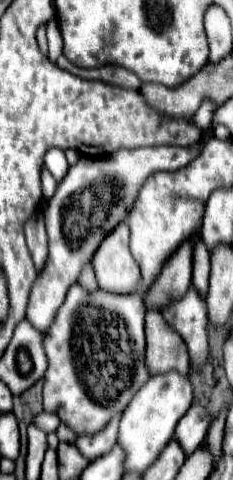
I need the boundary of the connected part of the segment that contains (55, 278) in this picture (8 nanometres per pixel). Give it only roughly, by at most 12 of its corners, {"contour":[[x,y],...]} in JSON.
{"contour":[[190,147],[80,157],[46,209],[50,255],[26,319],[46,331],[146,177]]}

